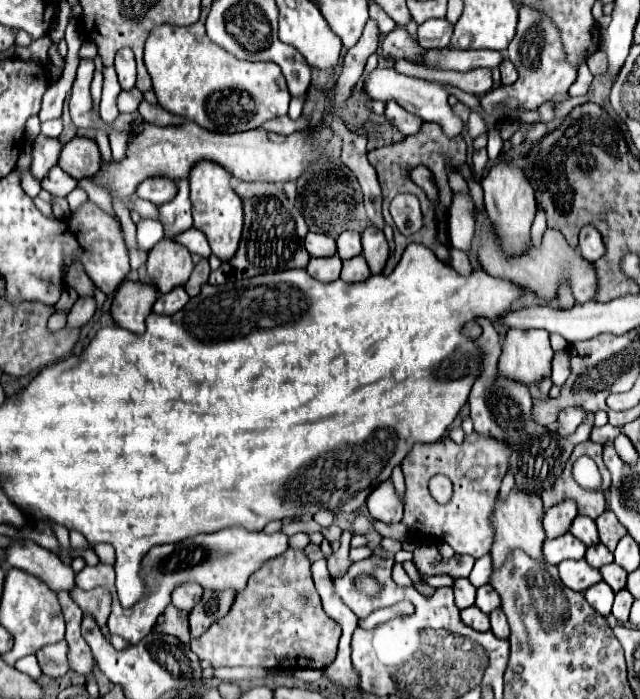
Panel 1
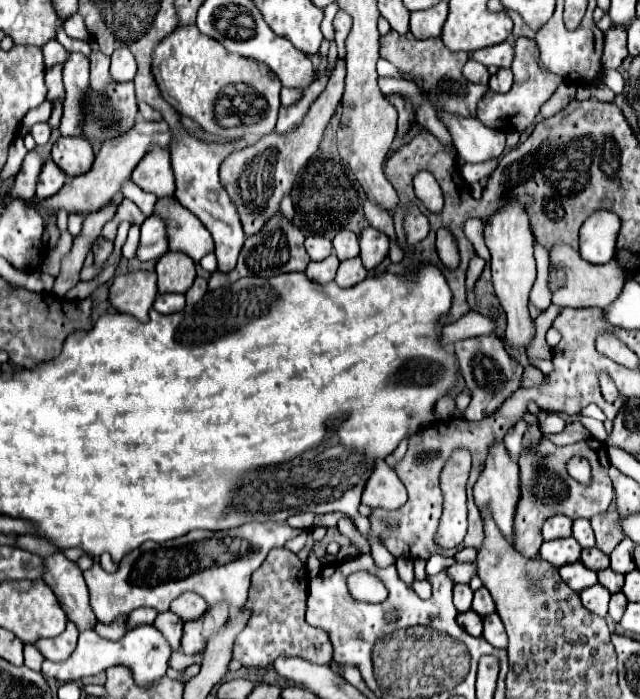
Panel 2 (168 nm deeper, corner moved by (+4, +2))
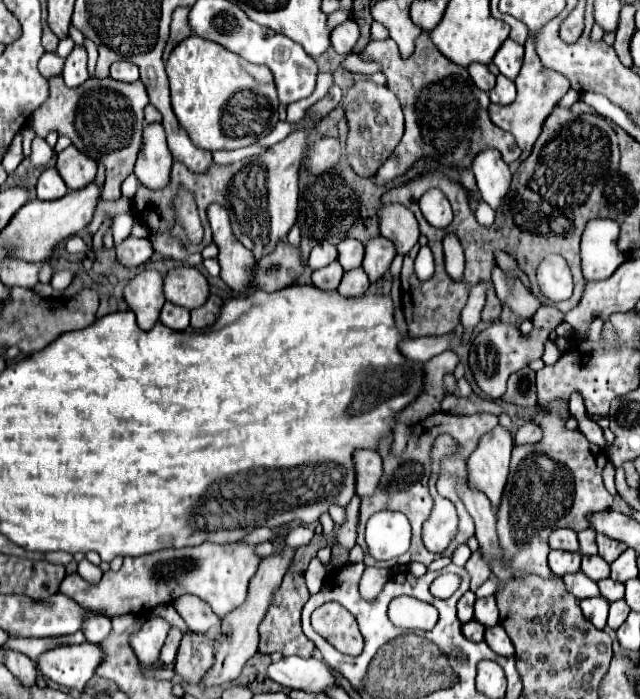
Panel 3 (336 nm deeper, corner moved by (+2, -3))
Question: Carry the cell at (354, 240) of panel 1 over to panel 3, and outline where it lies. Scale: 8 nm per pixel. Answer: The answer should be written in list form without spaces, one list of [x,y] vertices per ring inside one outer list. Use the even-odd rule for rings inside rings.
[[[345,238],[339,242],[337,246],[339,250],[339,264],[345,268],[345,270],[353,270],[353,268],[359,268],[361,262],[363,262],[363,254],[365,254],[365,248],[359,240],[353,240],[353,238]]]

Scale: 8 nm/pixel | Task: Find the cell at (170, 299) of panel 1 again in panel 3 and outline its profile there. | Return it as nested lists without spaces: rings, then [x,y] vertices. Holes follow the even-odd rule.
[[[165,302],[159,320],[171,330],[185,330],[189,326],[189,310],[183,306]]]

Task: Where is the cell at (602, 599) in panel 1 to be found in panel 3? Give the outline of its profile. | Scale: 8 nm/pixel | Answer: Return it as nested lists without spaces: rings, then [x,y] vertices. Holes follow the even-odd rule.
[[[603,596],[597,598],[585,598],[581,600],[581,610],[585,618],[599,630],[605,628],[607,624],[607,614],[609,614],[609,602]]]

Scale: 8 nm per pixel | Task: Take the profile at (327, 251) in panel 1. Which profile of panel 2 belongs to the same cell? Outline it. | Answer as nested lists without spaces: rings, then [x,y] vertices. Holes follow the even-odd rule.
[[[307,237],[305,239],[305,249],[311,257],[311,261],[321,261],[325,257],[329,257],[333,253],[333,247],[331,247],[331,241],[325,239],[325,237]]]

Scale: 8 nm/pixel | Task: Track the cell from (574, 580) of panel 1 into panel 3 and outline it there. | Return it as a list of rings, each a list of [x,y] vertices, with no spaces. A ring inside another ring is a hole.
[[[575,572],[575,574],[567,574],[563,576],[565,580],[565,586],[567,590],[583,600],[583,598],[593,598],[593,596],[599,596],[599,588],[597,588],[597,582],[593,582],[591,578],[587,578],[583,572]]]

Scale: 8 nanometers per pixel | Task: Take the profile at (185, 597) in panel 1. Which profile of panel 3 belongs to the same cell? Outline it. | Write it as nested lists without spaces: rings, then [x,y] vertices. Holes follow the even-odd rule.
[[[179,596],[179,600],[173,600],[175,610],[185,620],[187,628],[193,632],[209,632],[215,624],[219,624],[219,618],[215,612],[197,596]]]

